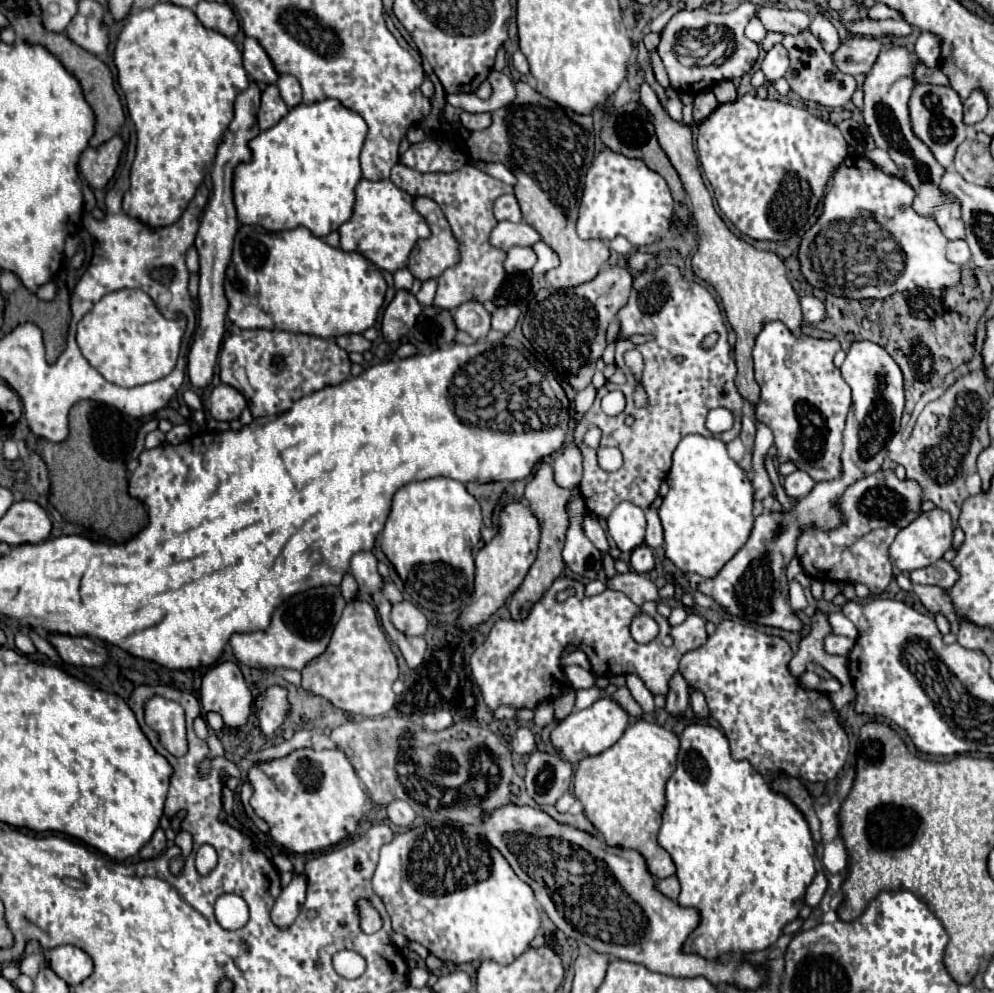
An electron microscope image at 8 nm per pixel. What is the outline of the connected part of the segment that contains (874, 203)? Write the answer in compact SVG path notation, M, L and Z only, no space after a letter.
M850 154L850 158L842 162L832 176L832 188L824 196L820 218L800 240L798 262L806 282L812 288L824 290L832 296L844 296L848 300L888 298L894 292L910 292L916 288L956 286L960 282L962 266L946 258L946 236L942 234L936 220L910 208L910 200L914 200L914 196L914 188L904 178L884 174L864 156Z

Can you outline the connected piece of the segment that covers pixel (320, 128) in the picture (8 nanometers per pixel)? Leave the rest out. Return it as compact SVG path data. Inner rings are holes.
M334 98L294 106L276 126L248 142L252 160L234 168L238 220L258 224L268 232L304 226L318 238L338 230L352 216L354 188L362 178L360 150L366 130L364 118Z

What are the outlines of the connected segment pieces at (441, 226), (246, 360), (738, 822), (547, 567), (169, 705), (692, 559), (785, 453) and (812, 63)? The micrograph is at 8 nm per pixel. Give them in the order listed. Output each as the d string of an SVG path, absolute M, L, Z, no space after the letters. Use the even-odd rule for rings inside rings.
M418 196L414 200L414 208L428 220L432 236L418 240L410 252L408 270L414 278L426 282L430 278L438 278L446 268L458 262L458 242L452 236L448 220L436 202L430 198ZM430 214L436 214L430 218Z
M242 330L240 334L230 334L222 342L218 364L222 382L238 390L240 382L234 378L234 370L236 368L246 370L246 378L254 388L254 396L248 402L254 416L286 412L294 404L296 392L312 394L330 384L340 384L350 378L352 366L348 352L336 346L332 338L318 338L310 334L294 334L282 330ZM276 354L284 358L284 368L280 372L272 370L272 358Z
M692 722L680 734L678 766L666 784L666 808L658 844L672 856L682 892L680 906L700 910L700 926L688 936L684 950L704 958L732 952L764 950L778 940L782 928L804 906L804 894L816 876L814 840L804 814L782 792L774 792L748 760L734 760L728 738L710 724Z
M548 460L538 464L538 470L534 474L534 478L528 482L524 498L528 500L528 504L532 506L532 510L536 510L536 516L540 518L540 528L542 528L542 536L540 536L540 550L536 556L536 562L530 566L524 582L520 584L520 588L508 598L506 606L512 614L512 618L520 620L528 616L528 610L532 608L532 604L536 600L540 600L540 594L544 594L544 590L548 586L552 586L552 582L564 572L564 560L562 560L562 548L564 548L564 540L566 540L566 530L568 530L568 504L572 502L572 498L578 494L576 488L562 488L556 484L554 474L552 474L552 466L548 464Z
M152 698L146 706L146 722L160 734L160 744L174 756L188 752L184 710L166 698Z
M688 434L672 454L672 468L666 478L670 490L658 510L664 526L664 550L670 562L682 572L696 572L712 578L746 544L754 526L752 482L728 456L720 438Z
M768 322L756 338L754 346L754 370L760 384L760 402L756 406L756 418L766 424L774 434L778 448L778 462L794 462L800 470L808 472L816 482L834 480L842 476L842 430L846 414L852 406L850 386L834 366L832 358L840 350L838 340L816 340L810 336L794 336L782 322Z
M802 30L798 34L788 34L782 40L784 48L790 54L790 68L786 74L786 80L790 88L804 100L818 102L822 106L830 108L842 108L854 94L856 90L856 80L852 76L840 74L836 66L832 64L830 54L820 46L820 40L810 34L810 30Z

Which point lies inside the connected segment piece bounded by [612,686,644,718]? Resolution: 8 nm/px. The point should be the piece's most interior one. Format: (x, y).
(623, 697)

